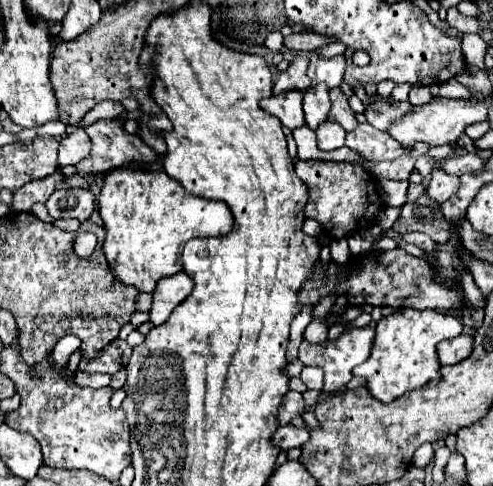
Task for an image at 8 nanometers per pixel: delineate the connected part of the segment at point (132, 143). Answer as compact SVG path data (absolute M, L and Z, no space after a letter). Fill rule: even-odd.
M96 120L84 130L92 140L92 150L76 164L78 174L104 174L136 160L152 162L156 158L136 134L126 134L118 120Z

